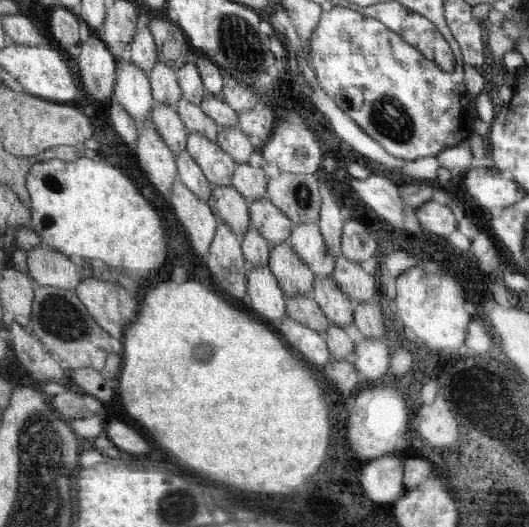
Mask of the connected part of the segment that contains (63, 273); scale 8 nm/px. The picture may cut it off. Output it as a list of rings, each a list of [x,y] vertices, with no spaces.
[[[40,243],[25,251],[27,274],[41,286],[74,291],[83,280],[68,256],[54,251],[48,244]]]

